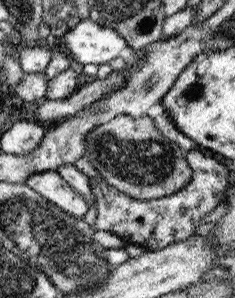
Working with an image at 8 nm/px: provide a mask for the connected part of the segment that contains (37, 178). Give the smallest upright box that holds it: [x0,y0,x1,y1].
[23,171,88,219]

